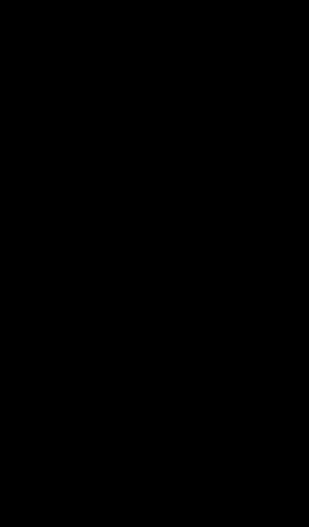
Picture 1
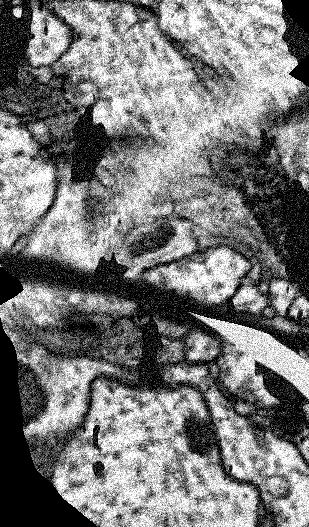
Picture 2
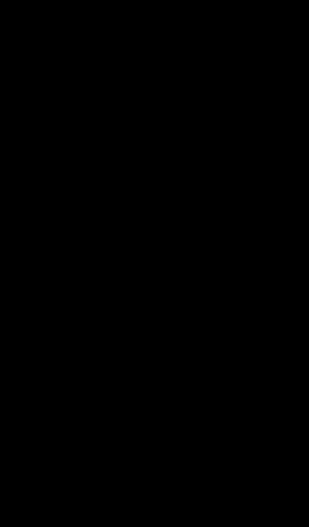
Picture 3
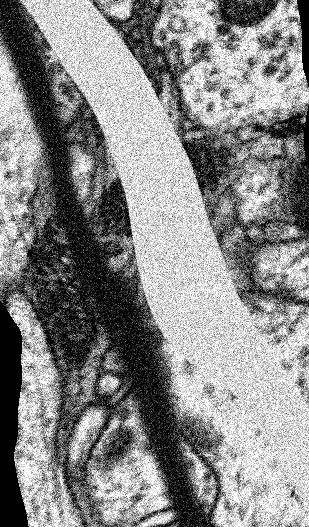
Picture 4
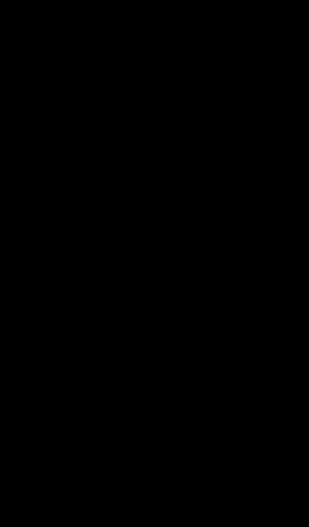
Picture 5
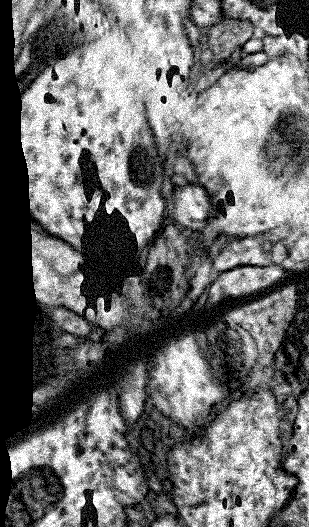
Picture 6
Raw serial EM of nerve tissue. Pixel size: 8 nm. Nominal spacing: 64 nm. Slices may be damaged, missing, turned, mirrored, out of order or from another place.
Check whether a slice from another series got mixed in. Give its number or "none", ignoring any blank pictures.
none

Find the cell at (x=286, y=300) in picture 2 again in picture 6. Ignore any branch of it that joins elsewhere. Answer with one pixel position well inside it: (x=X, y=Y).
(x=305, y=248)

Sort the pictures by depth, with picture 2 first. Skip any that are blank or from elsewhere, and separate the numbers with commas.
2, 4, 6

